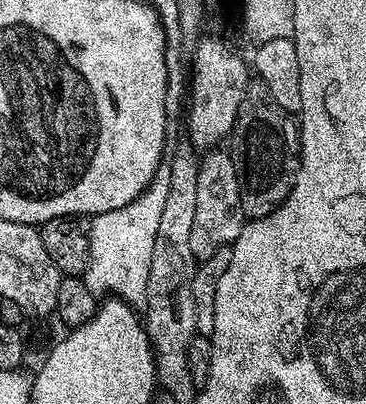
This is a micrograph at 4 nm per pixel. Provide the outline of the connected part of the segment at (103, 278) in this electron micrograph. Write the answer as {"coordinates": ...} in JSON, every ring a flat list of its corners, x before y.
{"coordinates":[[163,164,151,185,131,204,111,212,92,215,89,223,91,248,87,278,98,295,117,296,123,292,126,299,133,300,136,294,138,297,138,286,144,283,151,268,151,252,155,252,155,231,159,228,159,212,163,212,163,204,167,204,169,183,166,180,170,176,171,168]]}

